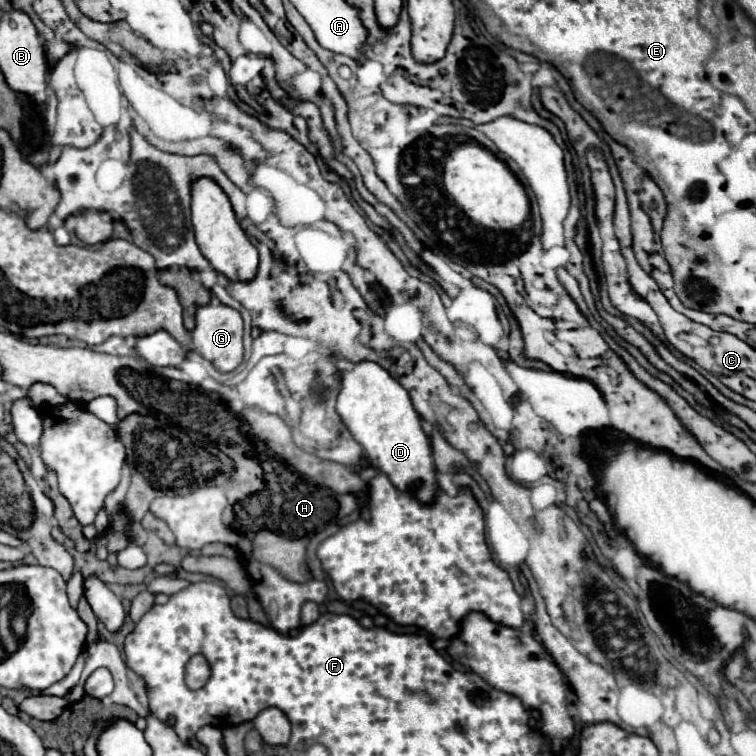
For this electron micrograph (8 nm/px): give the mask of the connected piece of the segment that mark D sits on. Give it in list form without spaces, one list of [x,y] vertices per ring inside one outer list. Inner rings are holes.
[[[358,361],[352,369],[338,369],[340,391],[336,399],[336,413],[350,431],[350,435],[364,447],[372,467],[386,473],[396,489],[422,481],[418,499],[432,503],[436,493],[436,467],[430,451],[430,441],[422,429],[408,391],[376,361]]]

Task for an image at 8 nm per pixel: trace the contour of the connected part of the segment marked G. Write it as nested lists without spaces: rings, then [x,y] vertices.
[[[218,301],[202,305],[196,311],[196,327],[192,331],[192,345],[194,345],[194,351],[200,353],[204,359],[208,359],[218,371],[222,371],[222,373],[234,371],[244,359],[240,313],[228,305],[218,303]]]

